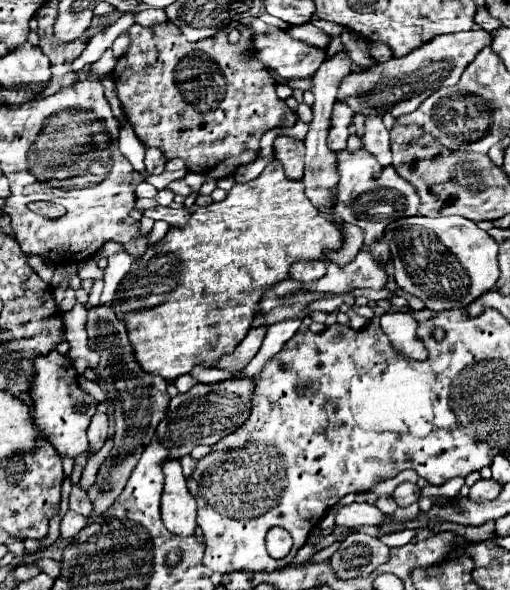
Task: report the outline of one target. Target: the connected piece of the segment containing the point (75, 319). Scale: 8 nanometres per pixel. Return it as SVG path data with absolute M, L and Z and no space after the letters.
M76 304L70 312L62 314L62 320L64 320L64 336L70 344L68 356L72 360L84 358L89 362L90 368L95 369L100 360L100 354L88 348L88 336L86 336L86 328L84 328L86 308L82 304Z

